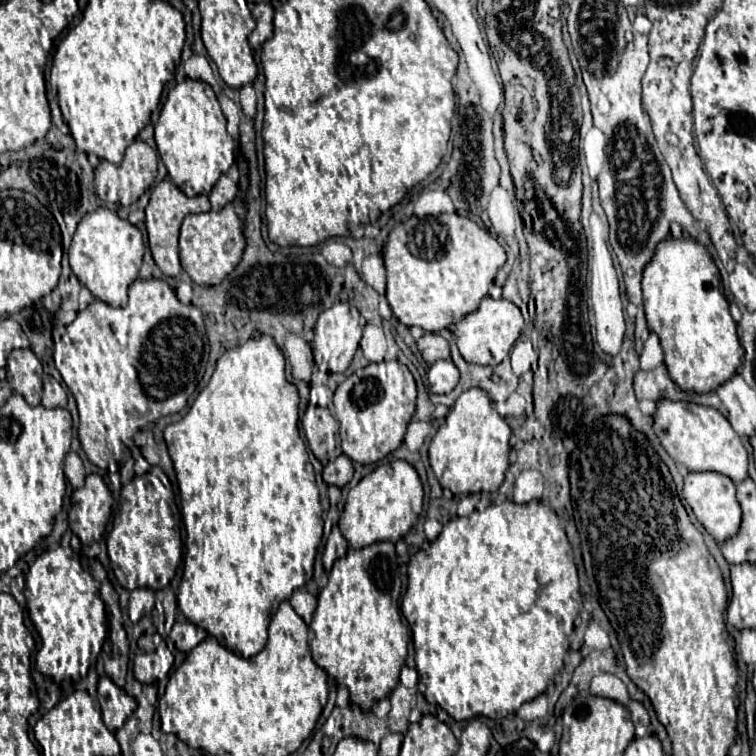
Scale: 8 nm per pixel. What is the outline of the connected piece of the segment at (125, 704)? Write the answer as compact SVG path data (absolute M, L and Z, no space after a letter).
M109 676L99 678L97 698L101 704L103 722L111 732L117 732L125 724L125 720L133 714L133 710L137 708L137 700L133 696L129 696L123 688L113 684Z

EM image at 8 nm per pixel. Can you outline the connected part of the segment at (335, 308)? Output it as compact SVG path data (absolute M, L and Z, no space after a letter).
M345 302L333 304L331 308L319 314L315 325L314 339L311 343L315 364L317 355L323 352L331 372L345 372L359 348L359 340L361 340L361 314L357 312L357 308Z

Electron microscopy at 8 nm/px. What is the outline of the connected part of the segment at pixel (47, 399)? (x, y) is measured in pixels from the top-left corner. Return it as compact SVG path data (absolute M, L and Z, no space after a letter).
M45 374L43 376L43 386L45 386L45 390L43 390L41 404L45 408L57 408L57 406L65 408L67 406L67 392L65 392L65 388L53 376Z

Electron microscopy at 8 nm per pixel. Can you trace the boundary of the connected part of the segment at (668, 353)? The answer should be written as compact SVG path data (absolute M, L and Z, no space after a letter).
M683 236L681 240L667 238L657 246L653 260L643 272L643 306L649 330L655 332L661 342L669 376L683 392L715 392L737 372L743 360L743 346L737 336L737 324L729 314L729 302L723 296L719 270L709 258L705 246L701 246L697 240L689 236Z

